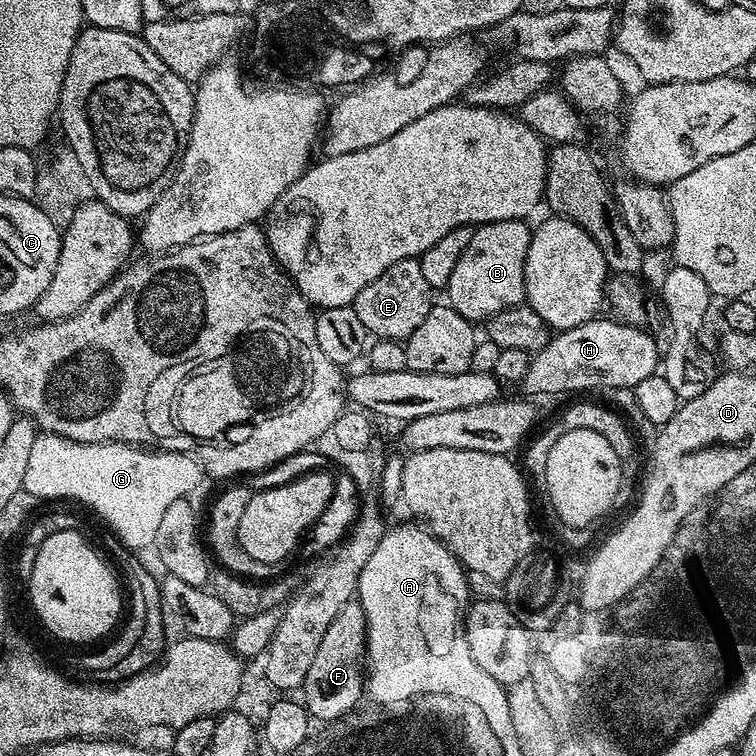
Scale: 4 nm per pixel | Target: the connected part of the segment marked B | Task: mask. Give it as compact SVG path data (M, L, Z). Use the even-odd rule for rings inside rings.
M503 220L474 227L474 238L470 238L462 258L454 265L446 289L447 303L462 318L485 322L499 311L525 303L524 271L532 237L532 228L526 225L524 220Z

